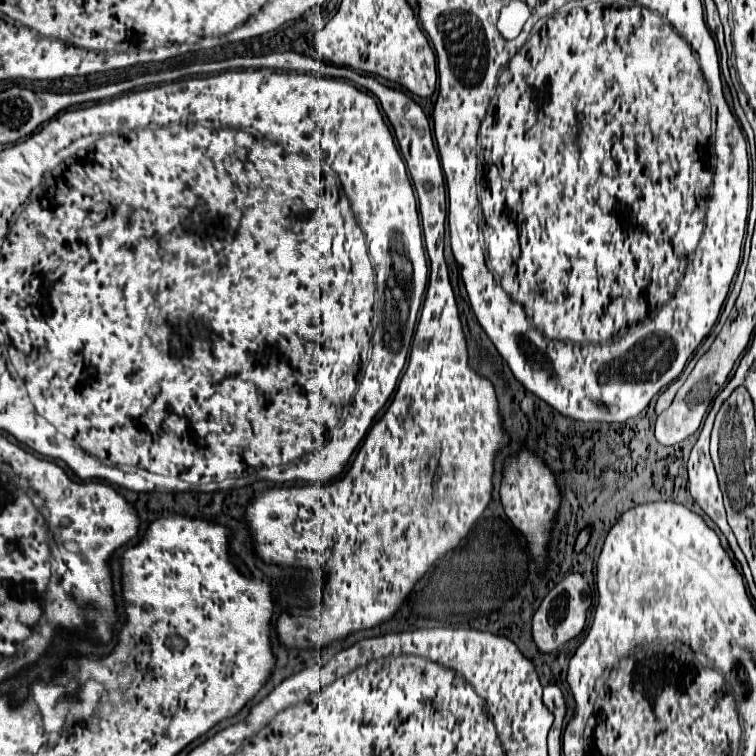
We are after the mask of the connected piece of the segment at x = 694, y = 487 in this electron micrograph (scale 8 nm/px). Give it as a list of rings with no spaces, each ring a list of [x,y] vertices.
[[[709,416],[703,424],[703,430],[699,434],[697,444],[691,450],[687,470],[689,470],[689,490],[695,502],[703,508],[703,512],[719,526],[719,530],[725,534],[727,542],[737,542],[727,518],[725,518],[725,508],[723,508],[723,498],[721,498],[721,488],[717,482],[717,474],[709,456],[709,434],[713,428],[713,416]]]

